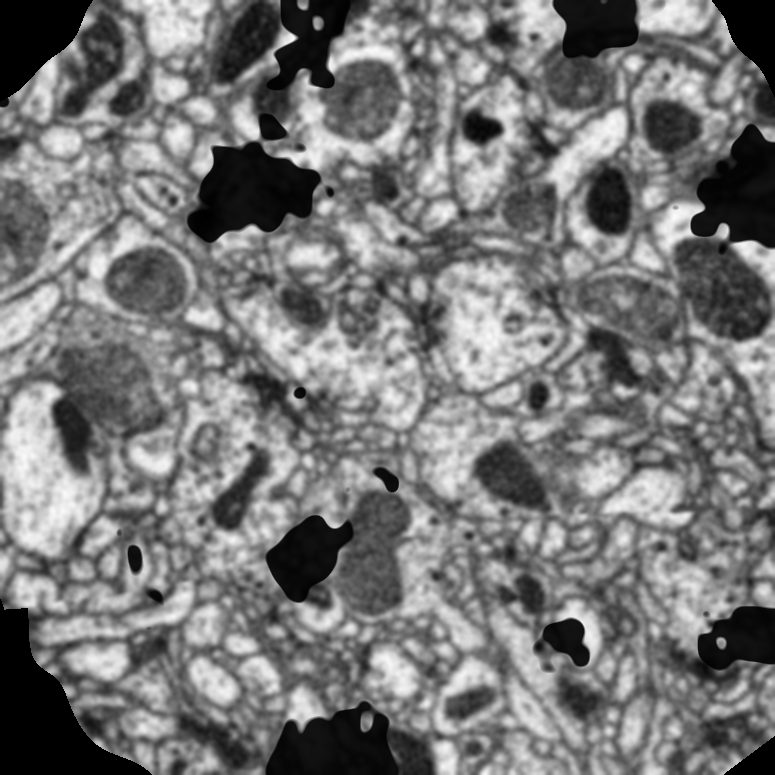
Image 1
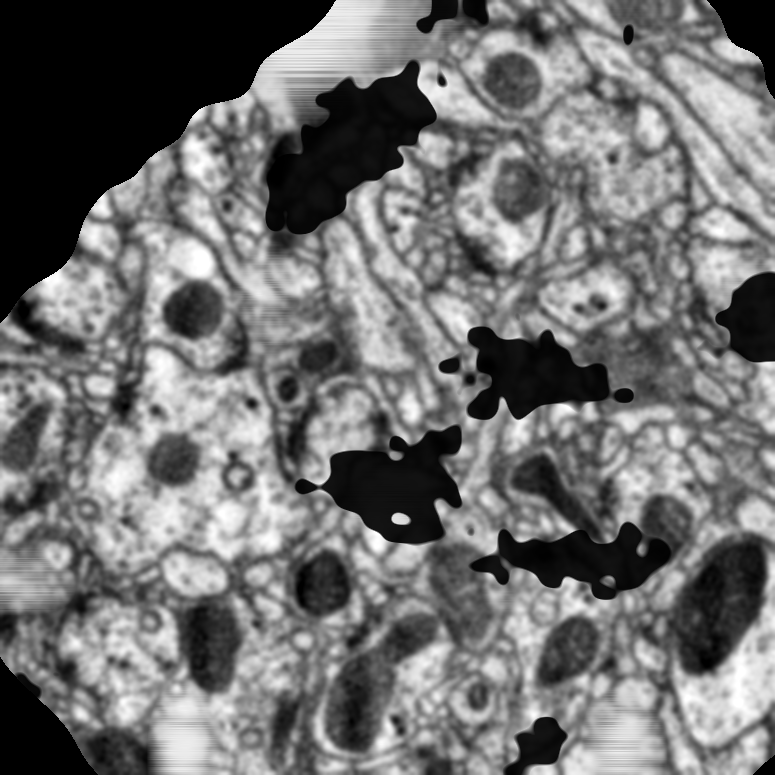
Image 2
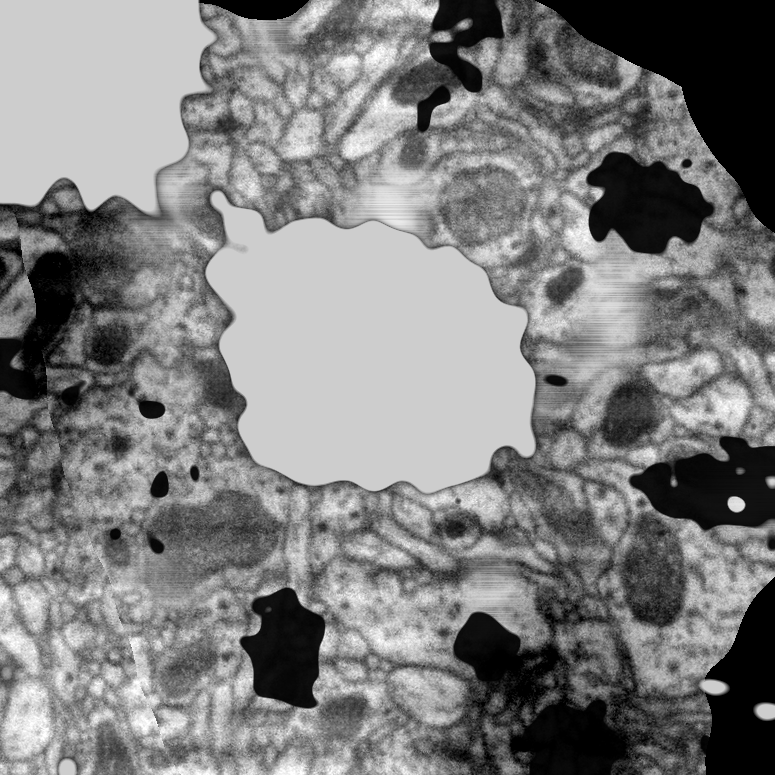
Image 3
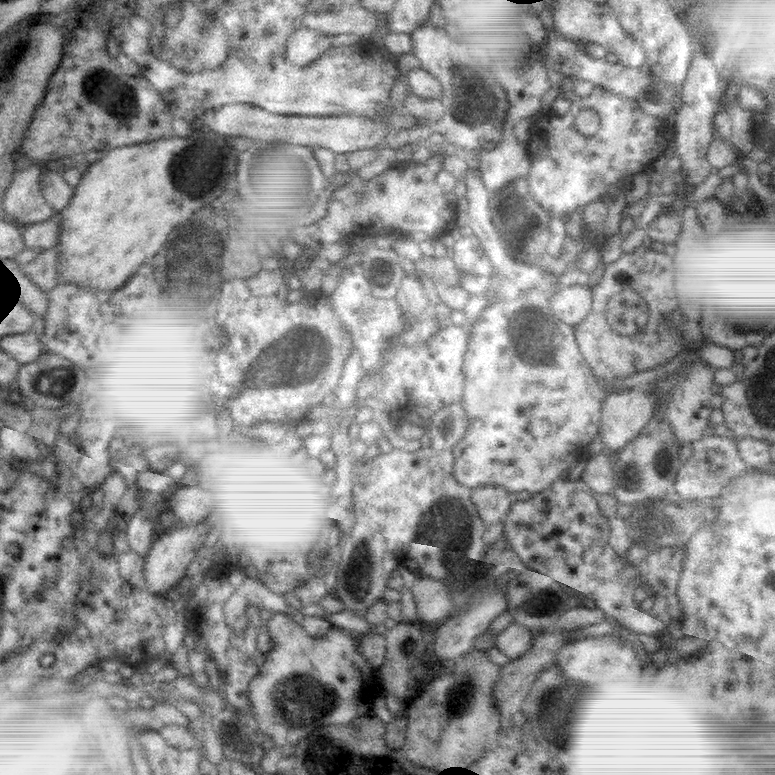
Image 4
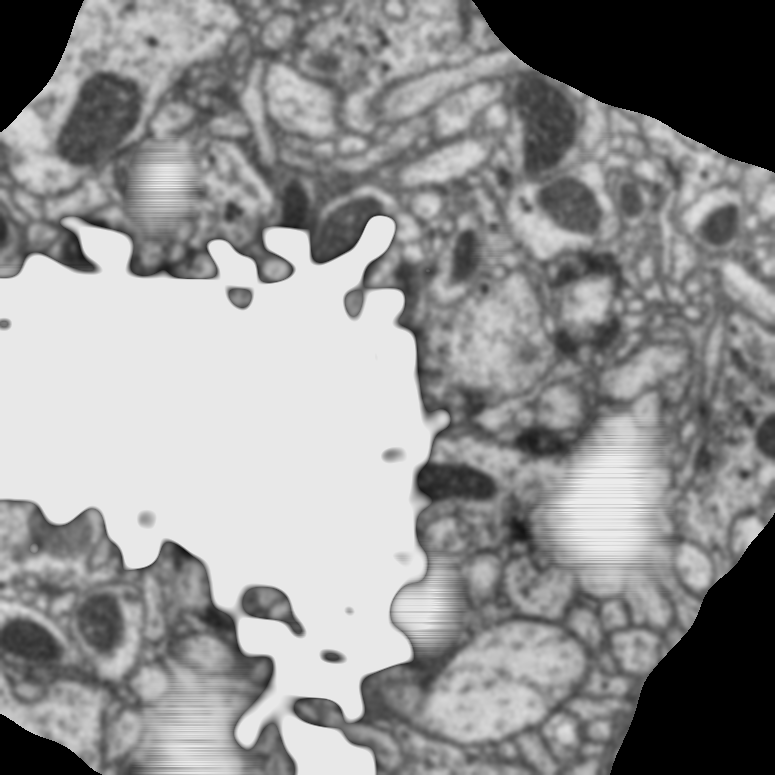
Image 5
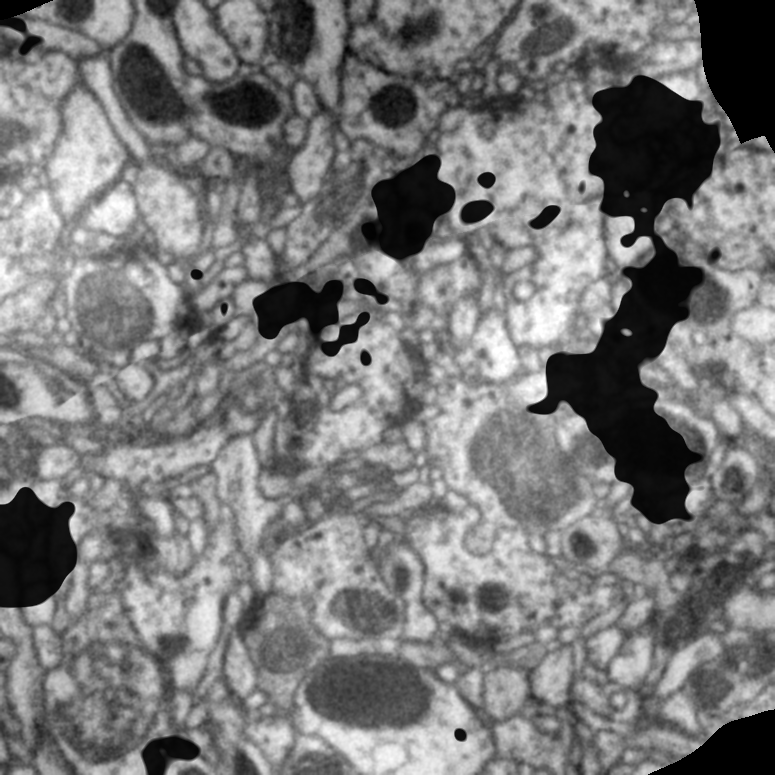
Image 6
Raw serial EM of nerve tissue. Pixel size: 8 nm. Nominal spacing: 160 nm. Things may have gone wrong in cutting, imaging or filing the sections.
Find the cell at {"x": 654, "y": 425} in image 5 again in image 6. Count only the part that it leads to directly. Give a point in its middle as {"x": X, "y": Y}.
{"x": 601, "y": 646}

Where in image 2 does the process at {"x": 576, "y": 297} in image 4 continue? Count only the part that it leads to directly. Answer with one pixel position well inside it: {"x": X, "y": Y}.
{"x": 463, "y": 322}

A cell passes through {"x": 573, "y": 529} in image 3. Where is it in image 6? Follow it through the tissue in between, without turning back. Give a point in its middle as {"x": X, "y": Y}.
{"x": 351, "y": 188}

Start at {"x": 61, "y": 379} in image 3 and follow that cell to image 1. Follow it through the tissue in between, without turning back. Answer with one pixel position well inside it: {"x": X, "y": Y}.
{"x": 103, "y": 531}

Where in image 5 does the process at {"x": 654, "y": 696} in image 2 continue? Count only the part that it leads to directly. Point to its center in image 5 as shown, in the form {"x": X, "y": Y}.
{"x": 647, "y": 605}

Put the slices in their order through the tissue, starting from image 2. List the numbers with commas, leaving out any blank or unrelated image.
2, 6, 3, 1, 5, 4

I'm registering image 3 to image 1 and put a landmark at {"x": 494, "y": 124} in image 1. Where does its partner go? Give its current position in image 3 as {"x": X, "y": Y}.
{"x": 578, "y": 301}

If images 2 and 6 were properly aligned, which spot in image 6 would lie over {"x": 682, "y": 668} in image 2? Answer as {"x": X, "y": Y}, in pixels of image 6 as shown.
{"x": 458, "y": 702}

